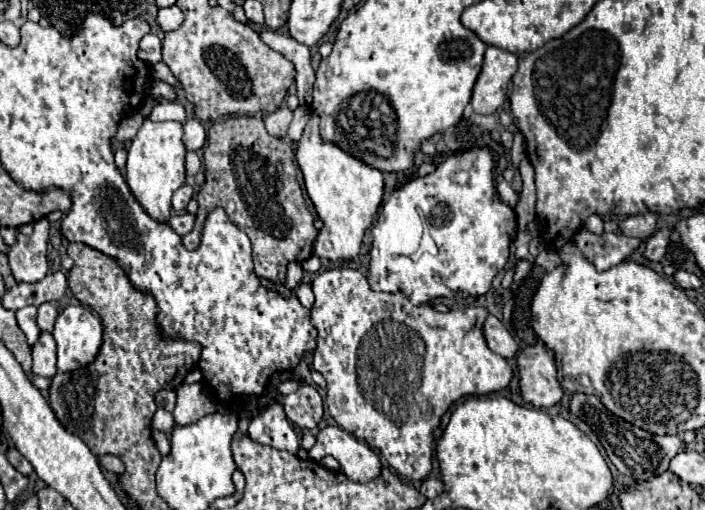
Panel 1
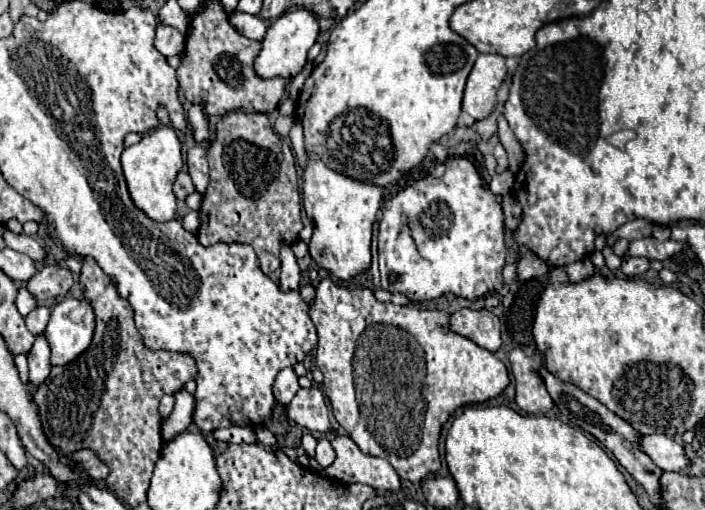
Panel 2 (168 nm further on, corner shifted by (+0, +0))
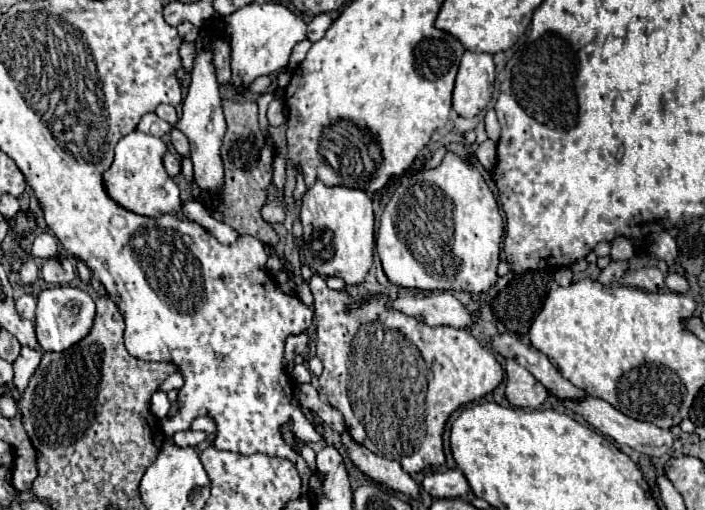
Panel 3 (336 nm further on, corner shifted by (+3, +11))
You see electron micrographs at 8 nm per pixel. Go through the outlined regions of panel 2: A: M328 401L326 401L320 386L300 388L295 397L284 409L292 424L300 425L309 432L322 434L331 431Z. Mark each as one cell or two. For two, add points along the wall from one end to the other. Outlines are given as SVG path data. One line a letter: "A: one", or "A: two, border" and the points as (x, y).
A: one

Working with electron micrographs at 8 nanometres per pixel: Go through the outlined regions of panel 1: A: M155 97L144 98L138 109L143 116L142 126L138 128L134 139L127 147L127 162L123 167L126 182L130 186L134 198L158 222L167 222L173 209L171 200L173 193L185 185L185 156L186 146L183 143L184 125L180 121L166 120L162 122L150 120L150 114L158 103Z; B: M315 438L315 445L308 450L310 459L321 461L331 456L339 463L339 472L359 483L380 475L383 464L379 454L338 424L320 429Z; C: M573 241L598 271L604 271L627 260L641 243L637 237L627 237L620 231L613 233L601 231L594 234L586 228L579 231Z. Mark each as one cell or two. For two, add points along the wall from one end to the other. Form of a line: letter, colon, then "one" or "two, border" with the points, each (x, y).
A: one
B: one
C: one

